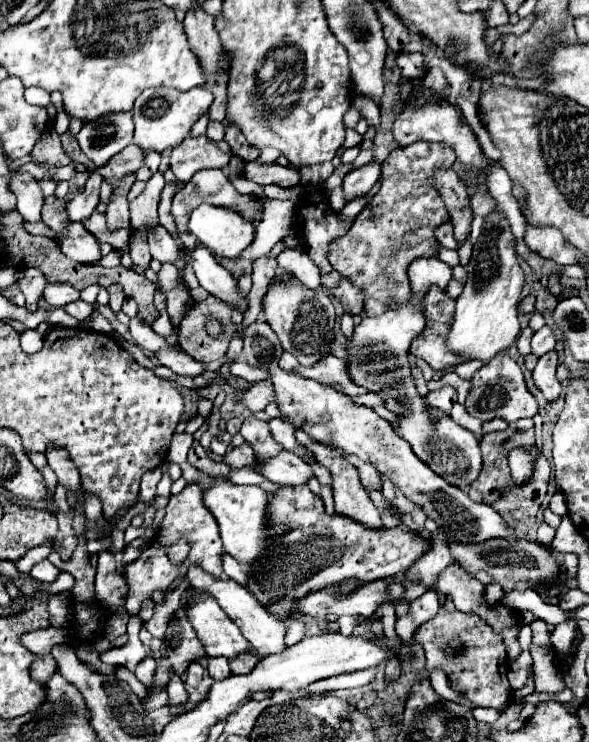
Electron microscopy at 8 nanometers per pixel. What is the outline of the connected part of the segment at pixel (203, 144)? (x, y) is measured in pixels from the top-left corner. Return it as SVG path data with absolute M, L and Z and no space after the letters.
M206 135L196 137L196 139L188 137L188 139L184 139L178 147L172 149L172 153L170 153L170 169L172 169L172 173L176 175L178 181L188 183L190 177L192 177L196 171L200 171L200 169L222 169L222 167L226 167L230 155L232 155L232 151L230 151L228 145L226 145L226 147L220 147L220 143L214 143L214 141L208 139Z

